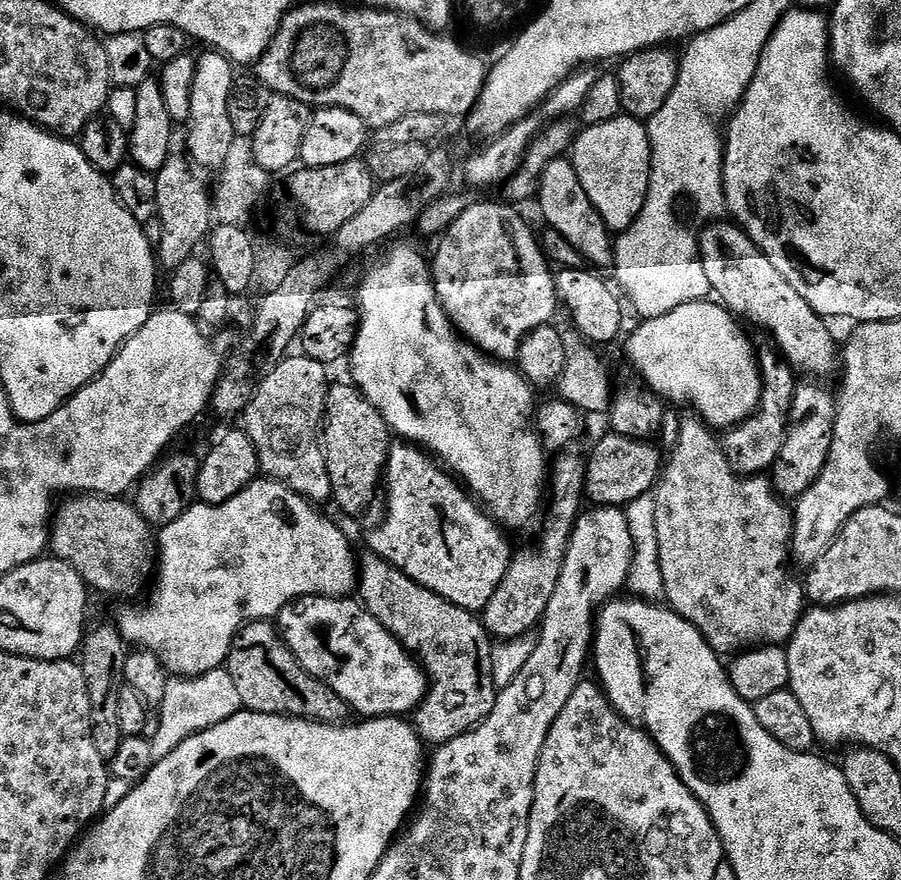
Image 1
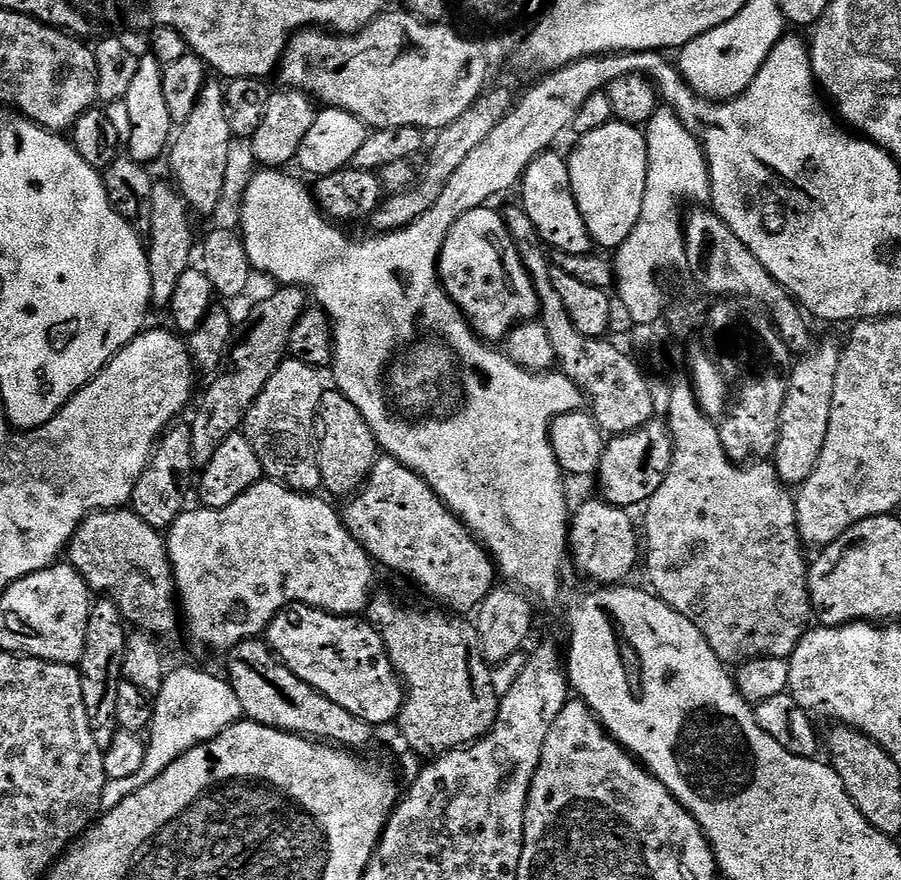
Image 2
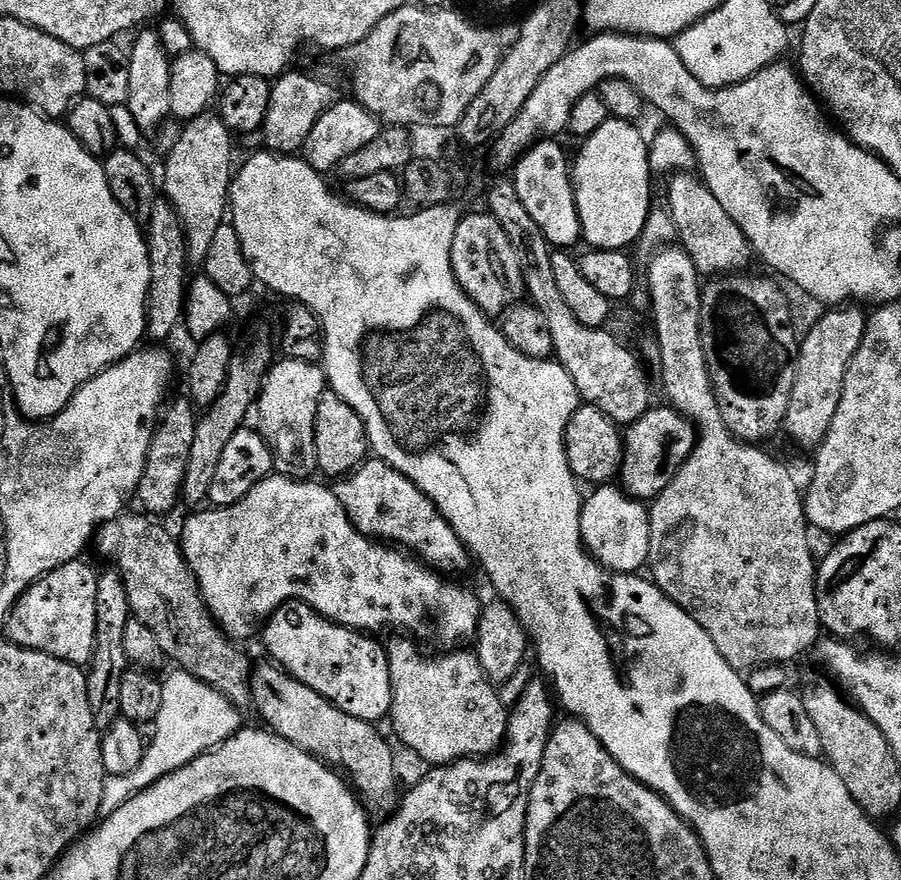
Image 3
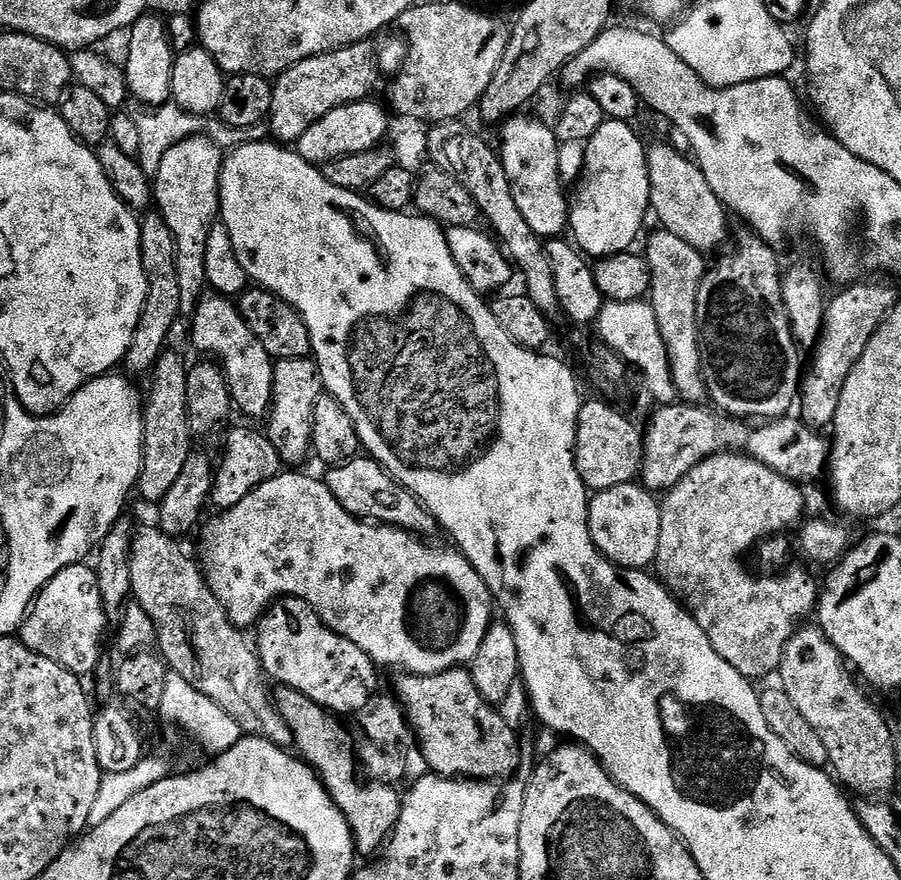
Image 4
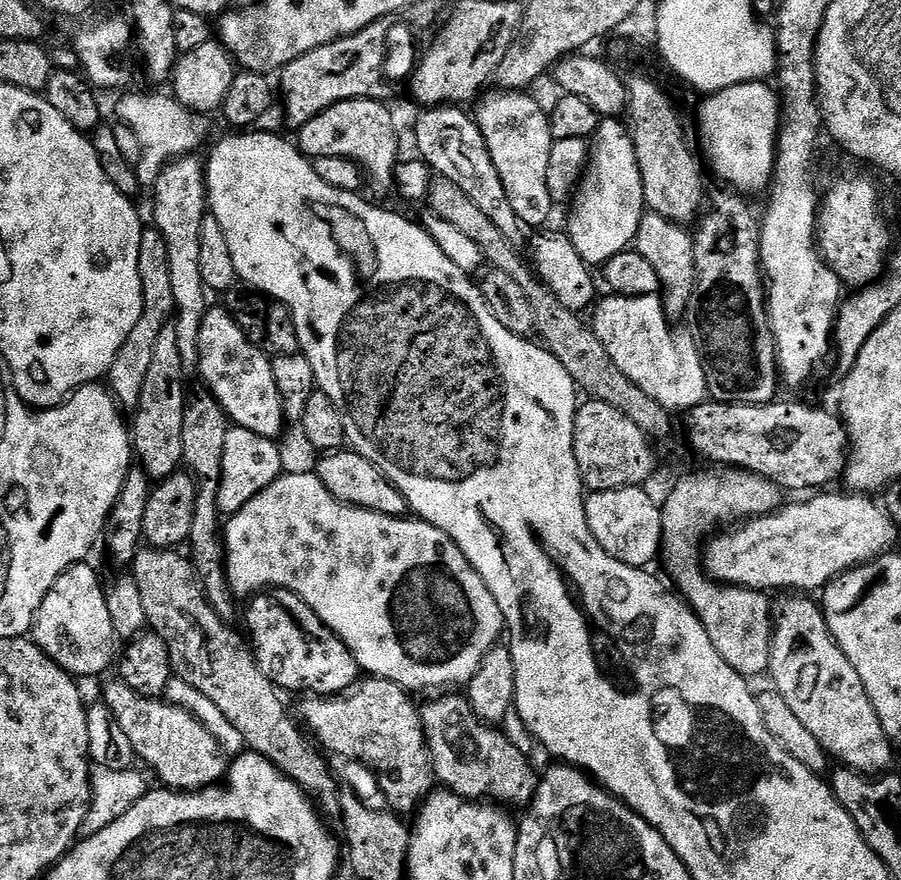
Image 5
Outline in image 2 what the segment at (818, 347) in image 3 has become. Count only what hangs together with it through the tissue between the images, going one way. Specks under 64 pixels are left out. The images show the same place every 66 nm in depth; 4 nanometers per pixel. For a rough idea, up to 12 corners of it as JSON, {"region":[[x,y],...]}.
{"region":[[841,345],[792,369],[774,457],[806,483],[830,430]]}

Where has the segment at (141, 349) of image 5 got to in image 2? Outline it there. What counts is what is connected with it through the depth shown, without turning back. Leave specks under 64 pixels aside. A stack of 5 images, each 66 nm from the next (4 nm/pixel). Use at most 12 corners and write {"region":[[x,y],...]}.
{"region":[[175,187],[152,195],[148,261],[152,304],[171,305],[193,263],[187,201]]}

